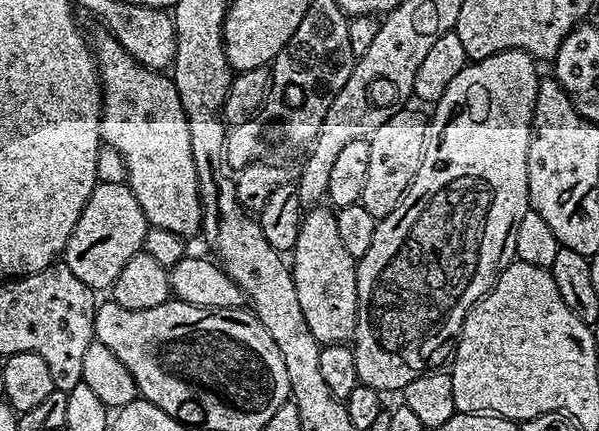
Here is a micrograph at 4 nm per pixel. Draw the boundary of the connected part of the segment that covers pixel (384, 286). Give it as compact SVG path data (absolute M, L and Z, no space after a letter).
M504 50L495 56L487 56L478 62L470 61L447 84L447 92L432 107L433 118L428 119L425 147L423 148L423 164L419 164L419 172L415 172L415 180L407 188L403 200L385 218L380 219L375 228L375 236L371 239L371 248L360 258L357 264L357 323L351 339L355 356L355 372L358 383L370 386L382 392L388 390L404 391L415 376L434 369L433 354L437 354L445 345L452 343L461 333L465 317L470 308L492 288L498 276L515 261L515 231L519 228L519 220L529 209L529 189L527 188L527 152L529 138L533 134L533 109L537 95L538 63L527 52L522 50Z

